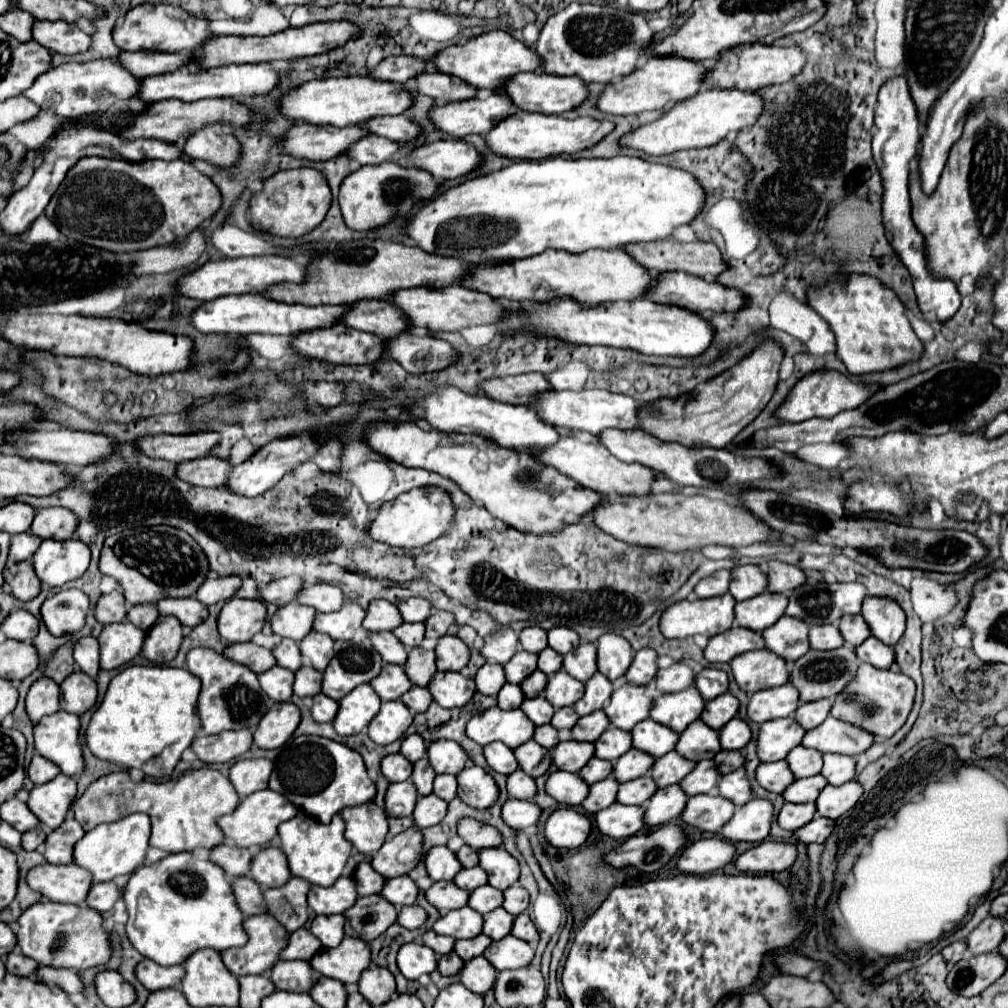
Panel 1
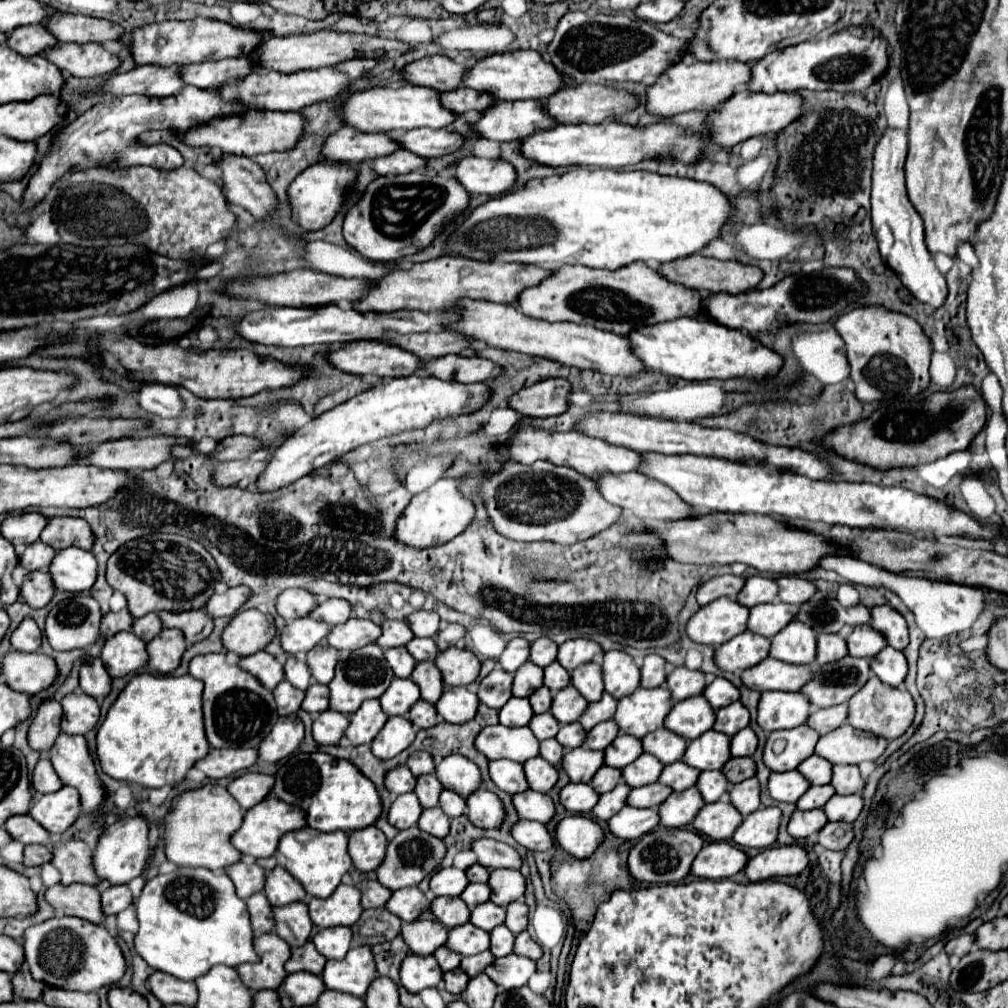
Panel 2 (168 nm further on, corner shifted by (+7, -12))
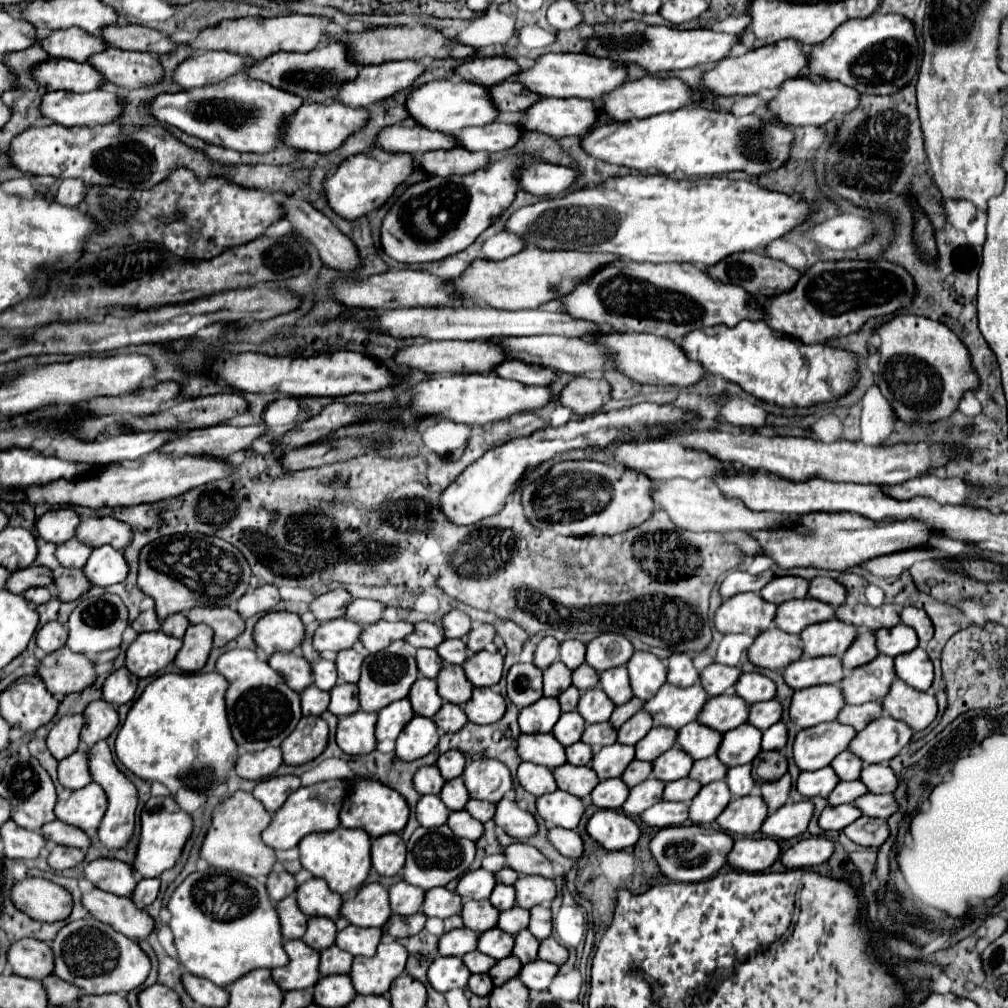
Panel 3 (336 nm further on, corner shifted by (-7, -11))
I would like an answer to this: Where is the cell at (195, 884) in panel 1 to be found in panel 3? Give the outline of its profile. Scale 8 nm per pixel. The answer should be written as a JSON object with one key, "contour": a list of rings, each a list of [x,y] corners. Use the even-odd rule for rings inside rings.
{"contour":[[[212,870],[194,872],[190,874],[170,896],[166,908],[170,910],[172,918],[168,922],[172,934],[174,934],[174,946],[178,950],[180,964],[184,962],[184,968],[194,974],[208,978],[216,986],[226,986],[240,976],[244,976],[248,970],[254,968],[278,968],[288,964],[288,956],[282,948],[282,934],[278,924],[278,914],[274,910],[274,904],[270,902],[266,890],[258,882],[256,888],[256,906],[236,918],[220,920],[214,918],[214,912],[206,912],[206,894],[212,896],[208,890],[208,882],[214,876]]]}

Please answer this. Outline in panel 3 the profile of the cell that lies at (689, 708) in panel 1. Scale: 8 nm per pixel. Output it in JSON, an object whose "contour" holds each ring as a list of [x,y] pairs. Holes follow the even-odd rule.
{"contour":[[[736,694],[734,696],[714,696],[714,698],[708,698],[708,702],[704,704],[704,710],[700,710],[696,720],[724,734],[746,722],[748,708],[750,706],[744,704],[744,700],[736,698]]]}

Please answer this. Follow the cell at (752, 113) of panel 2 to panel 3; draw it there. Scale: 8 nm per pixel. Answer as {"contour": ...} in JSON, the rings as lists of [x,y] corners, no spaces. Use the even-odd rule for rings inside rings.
{"contour":[[[798,76],[786,80],[780,86],[776,98],[768,102],[768,110],[772,116],[784,126],[822,126],[832,120],[834,114],[846,114],[858,106],[858,92],[850,86],[842,86],[840,82],[824,82],[814,76]]]}

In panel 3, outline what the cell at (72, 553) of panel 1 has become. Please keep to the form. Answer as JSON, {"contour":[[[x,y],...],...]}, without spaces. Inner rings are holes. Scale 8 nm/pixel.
{"contour":[[[100,546],[92,550],[82,570],[84,576],[92,582],[92,586],[104,588],[122,582],[128,574],[128,564],[120,550],[114,550],[112,546]]]}

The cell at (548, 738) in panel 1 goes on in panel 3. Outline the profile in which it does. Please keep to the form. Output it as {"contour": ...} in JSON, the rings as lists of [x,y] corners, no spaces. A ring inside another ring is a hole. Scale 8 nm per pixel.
{"contour":[[[576,742],[572,746],[566,746],[566,758],[574,766],[588,766],[592,760],[592,748],[584,742]]]}

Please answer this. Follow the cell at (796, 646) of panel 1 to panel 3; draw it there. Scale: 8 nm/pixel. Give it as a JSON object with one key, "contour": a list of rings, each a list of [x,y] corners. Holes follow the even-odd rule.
{"contour":[[[828,620],[802,630],[804,656],[840,656],[856,638],[856,626],[840,620]]]}

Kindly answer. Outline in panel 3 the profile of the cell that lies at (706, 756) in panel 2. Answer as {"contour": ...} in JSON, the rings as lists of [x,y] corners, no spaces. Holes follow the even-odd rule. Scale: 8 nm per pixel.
{"contour":[[[740,724],[738,728],[728,730],[722,736],[716,756],[728,768],[736,764],[748,764],[760,752],[760,738],[762,738],[760,730],[748,724]]]}

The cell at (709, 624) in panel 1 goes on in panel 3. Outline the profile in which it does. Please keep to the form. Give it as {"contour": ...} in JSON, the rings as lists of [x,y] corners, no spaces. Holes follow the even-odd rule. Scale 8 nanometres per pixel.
{"contour":[[[744,592],[728,598],[716,610],[714,626],[722,634],[748,634],[758,636],[772,626],[776,604],[760,598],[760,594]]]}

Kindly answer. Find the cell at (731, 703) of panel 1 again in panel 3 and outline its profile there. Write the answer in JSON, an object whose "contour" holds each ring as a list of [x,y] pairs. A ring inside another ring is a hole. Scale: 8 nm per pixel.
{"contour":[[[776,700],[756,702],[750,706],[748,724],[756,726],[758,730],[768,730],[772,724],[776,724],[780,720],[780,714],[782,714],[780,702],[776,702]]]}

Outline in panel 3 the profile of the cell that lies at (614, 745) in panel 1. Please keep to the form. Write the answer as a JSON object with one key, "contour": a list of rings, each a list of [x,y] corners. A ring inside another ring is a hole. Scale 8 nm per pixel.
{"contour":[[[652,728],[650,734],[646,734],[634,748],[638,760],[656,760],[660,754],[670,750],[676,744],[676,730],[672,728]]]}

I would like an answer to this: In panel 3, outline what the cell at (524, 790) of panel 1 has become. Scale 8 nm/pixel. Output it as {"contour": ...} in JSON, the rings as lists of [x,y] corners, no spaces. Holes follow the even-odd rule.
{"contour":[[[556,790],[540,796],[536,800],[536,810],[538,810],[538,816],[552,826],[576,828],[584,814],[584,804],[580,798],[568,792]]]}

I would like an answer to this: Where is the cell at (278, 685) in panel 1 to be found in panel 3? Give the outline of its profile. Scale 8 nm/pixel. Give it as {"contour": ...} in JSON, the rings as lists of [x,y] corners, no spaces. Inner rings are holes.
{"contour":[[[310,684],[306,690],[300,692],[300,700],[302,700],[302,714],[304,716],[320,716],[330,702],[330,694],[318,690],[314,684]]]}

